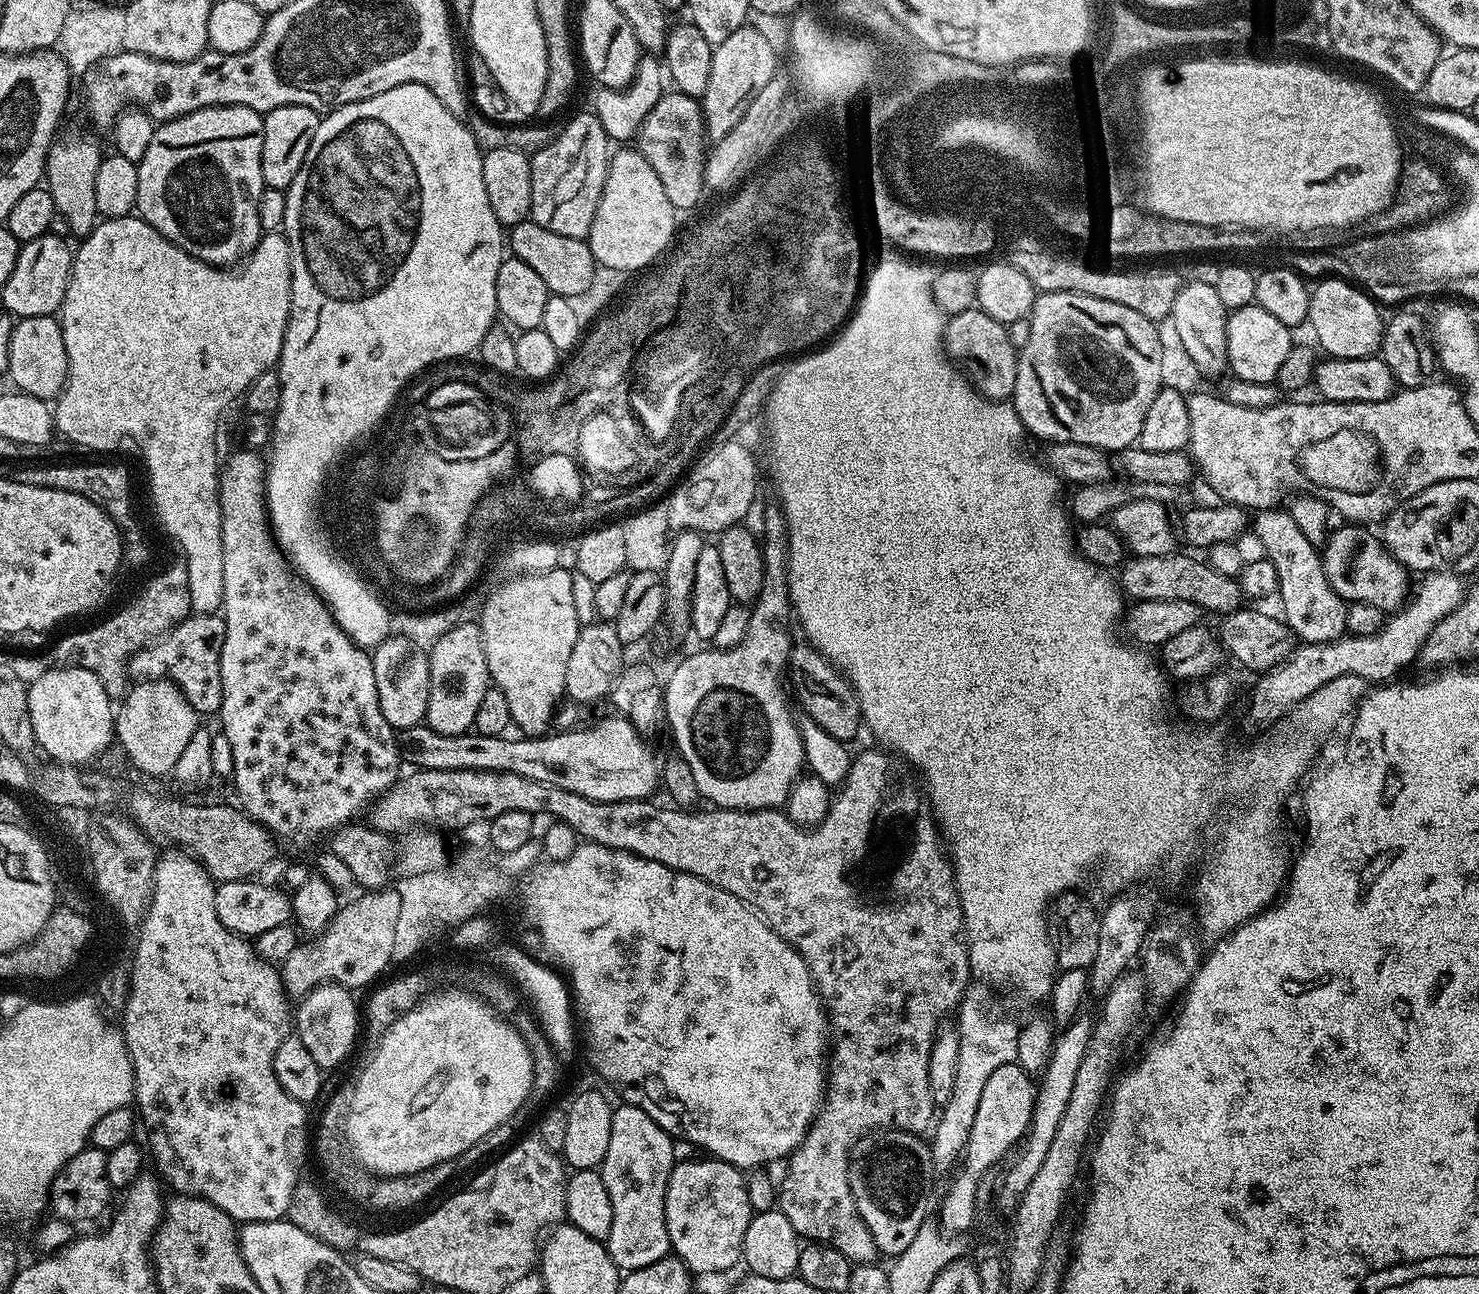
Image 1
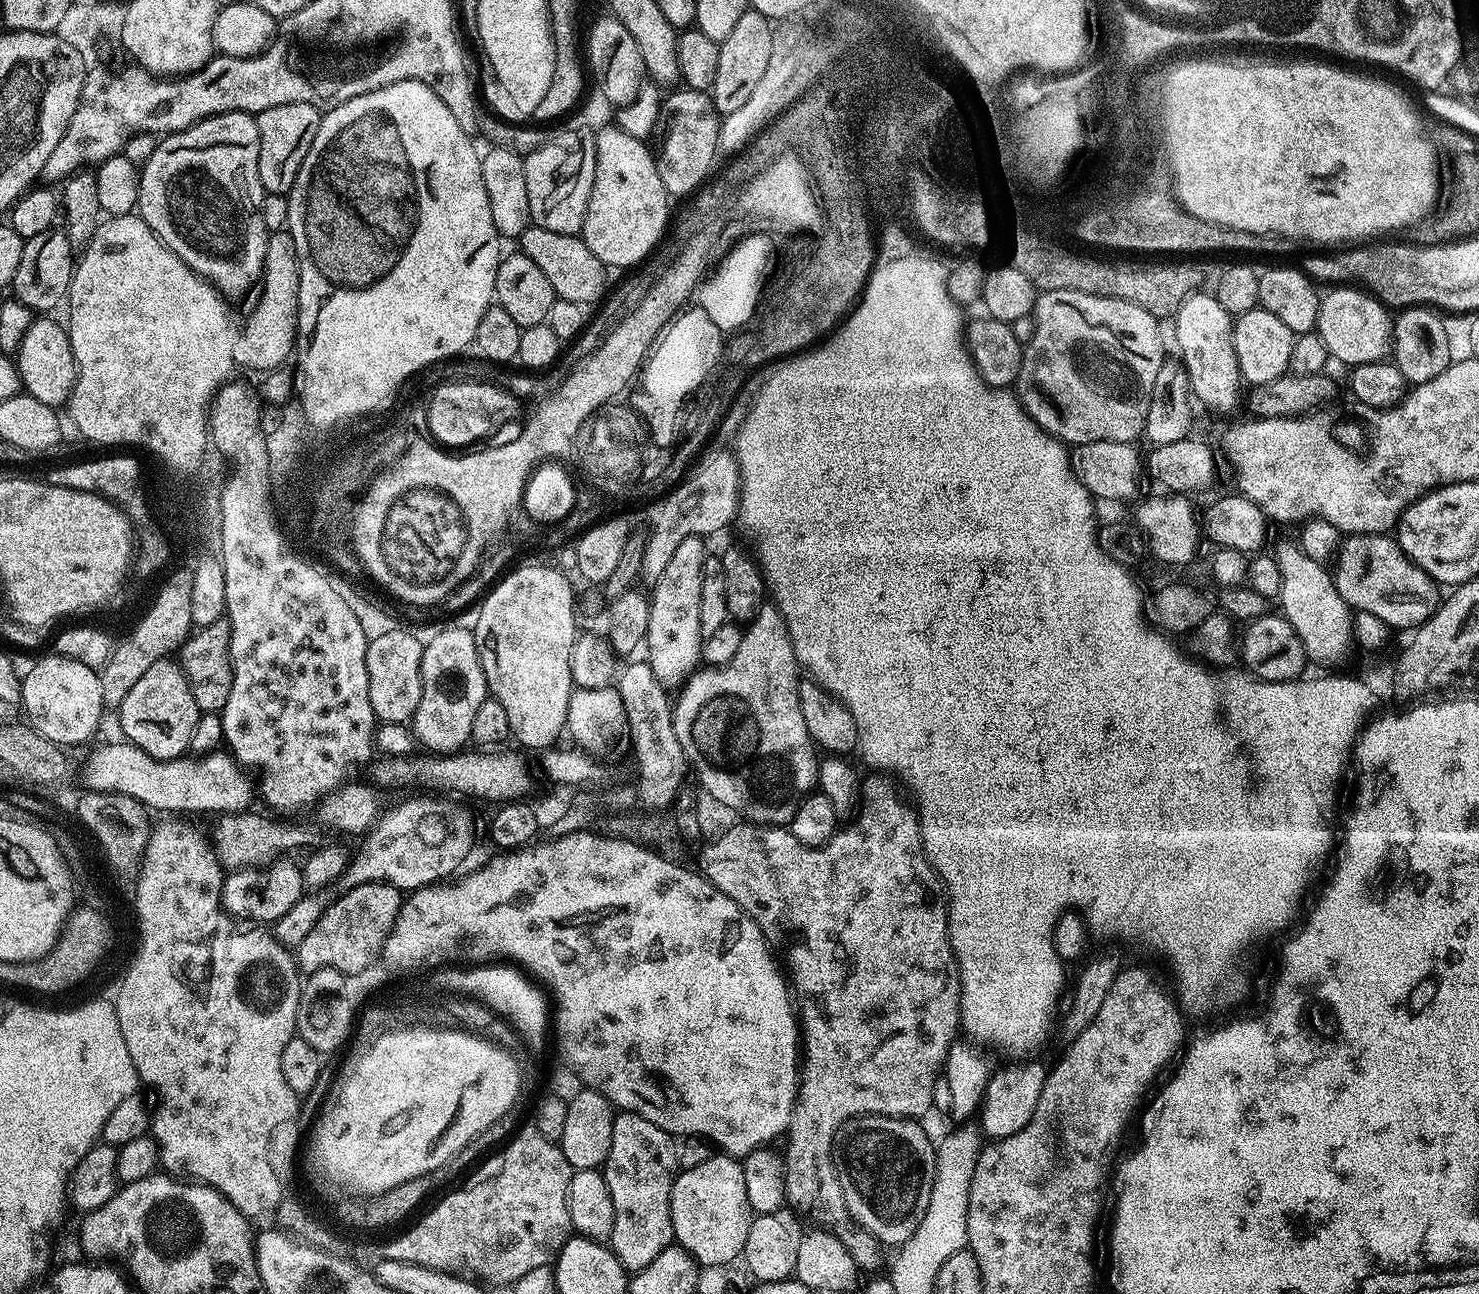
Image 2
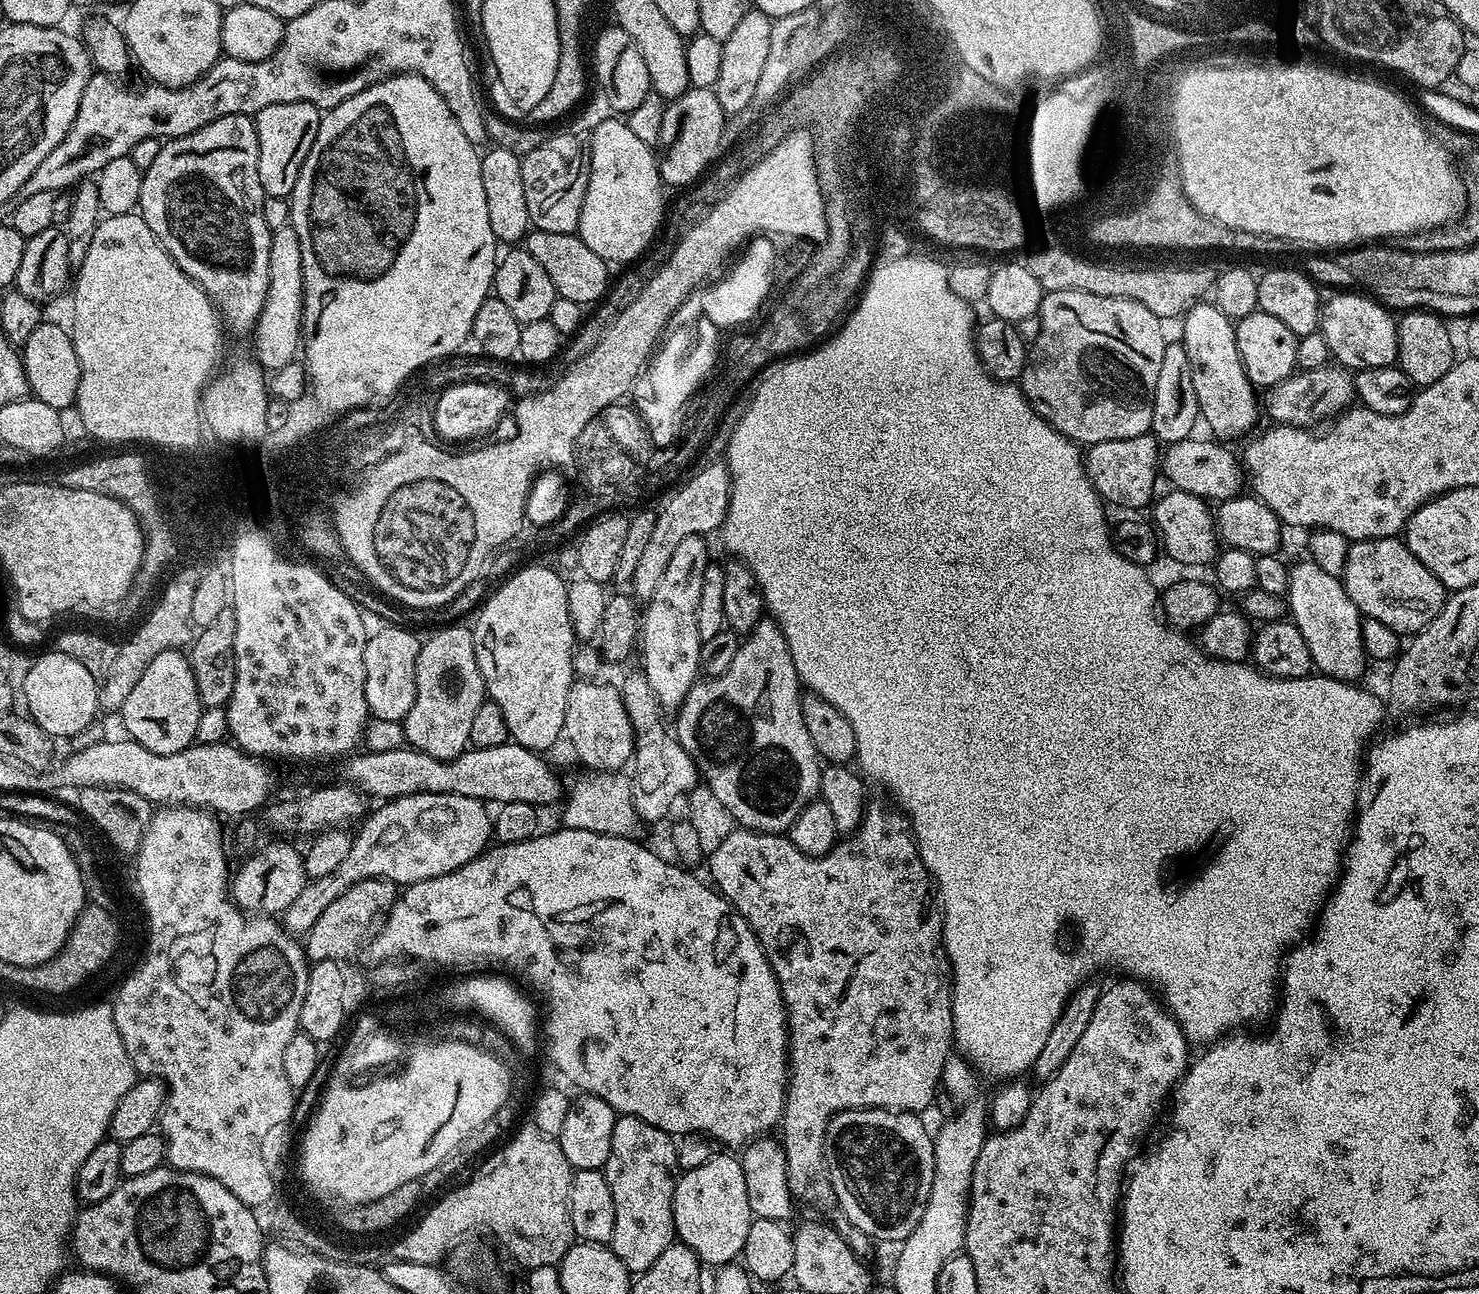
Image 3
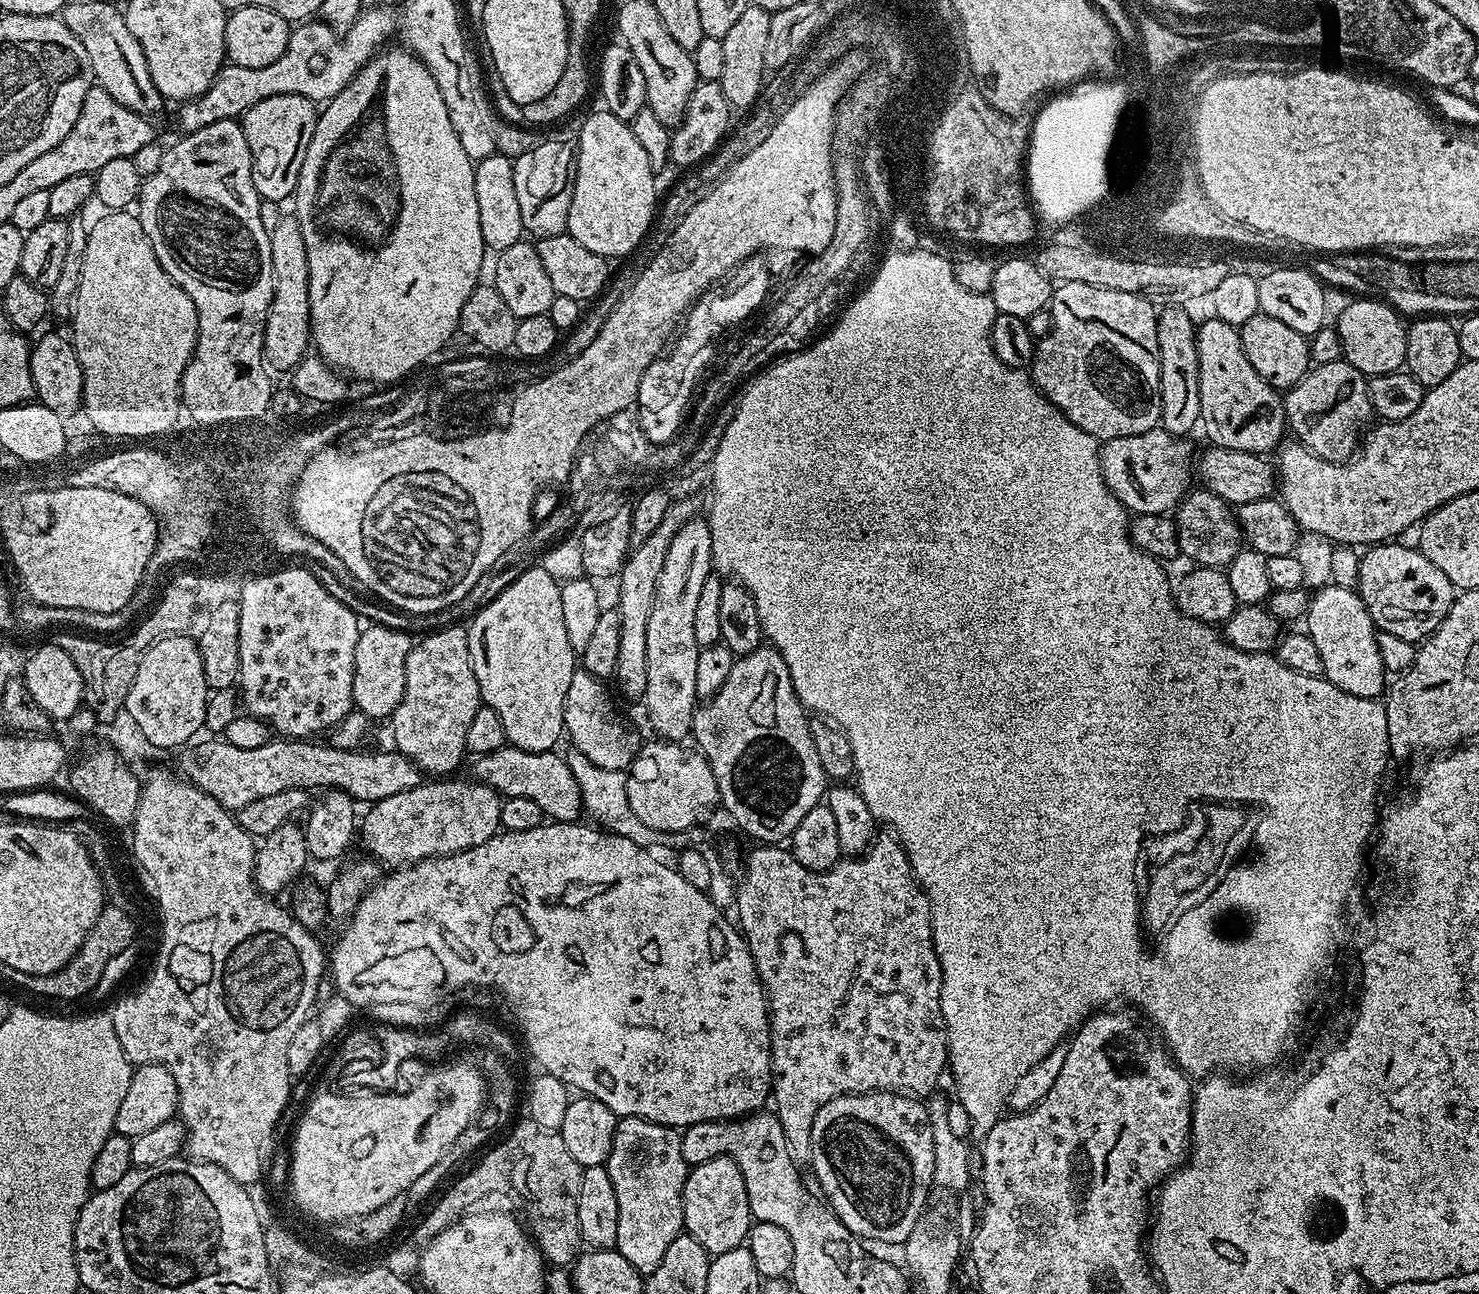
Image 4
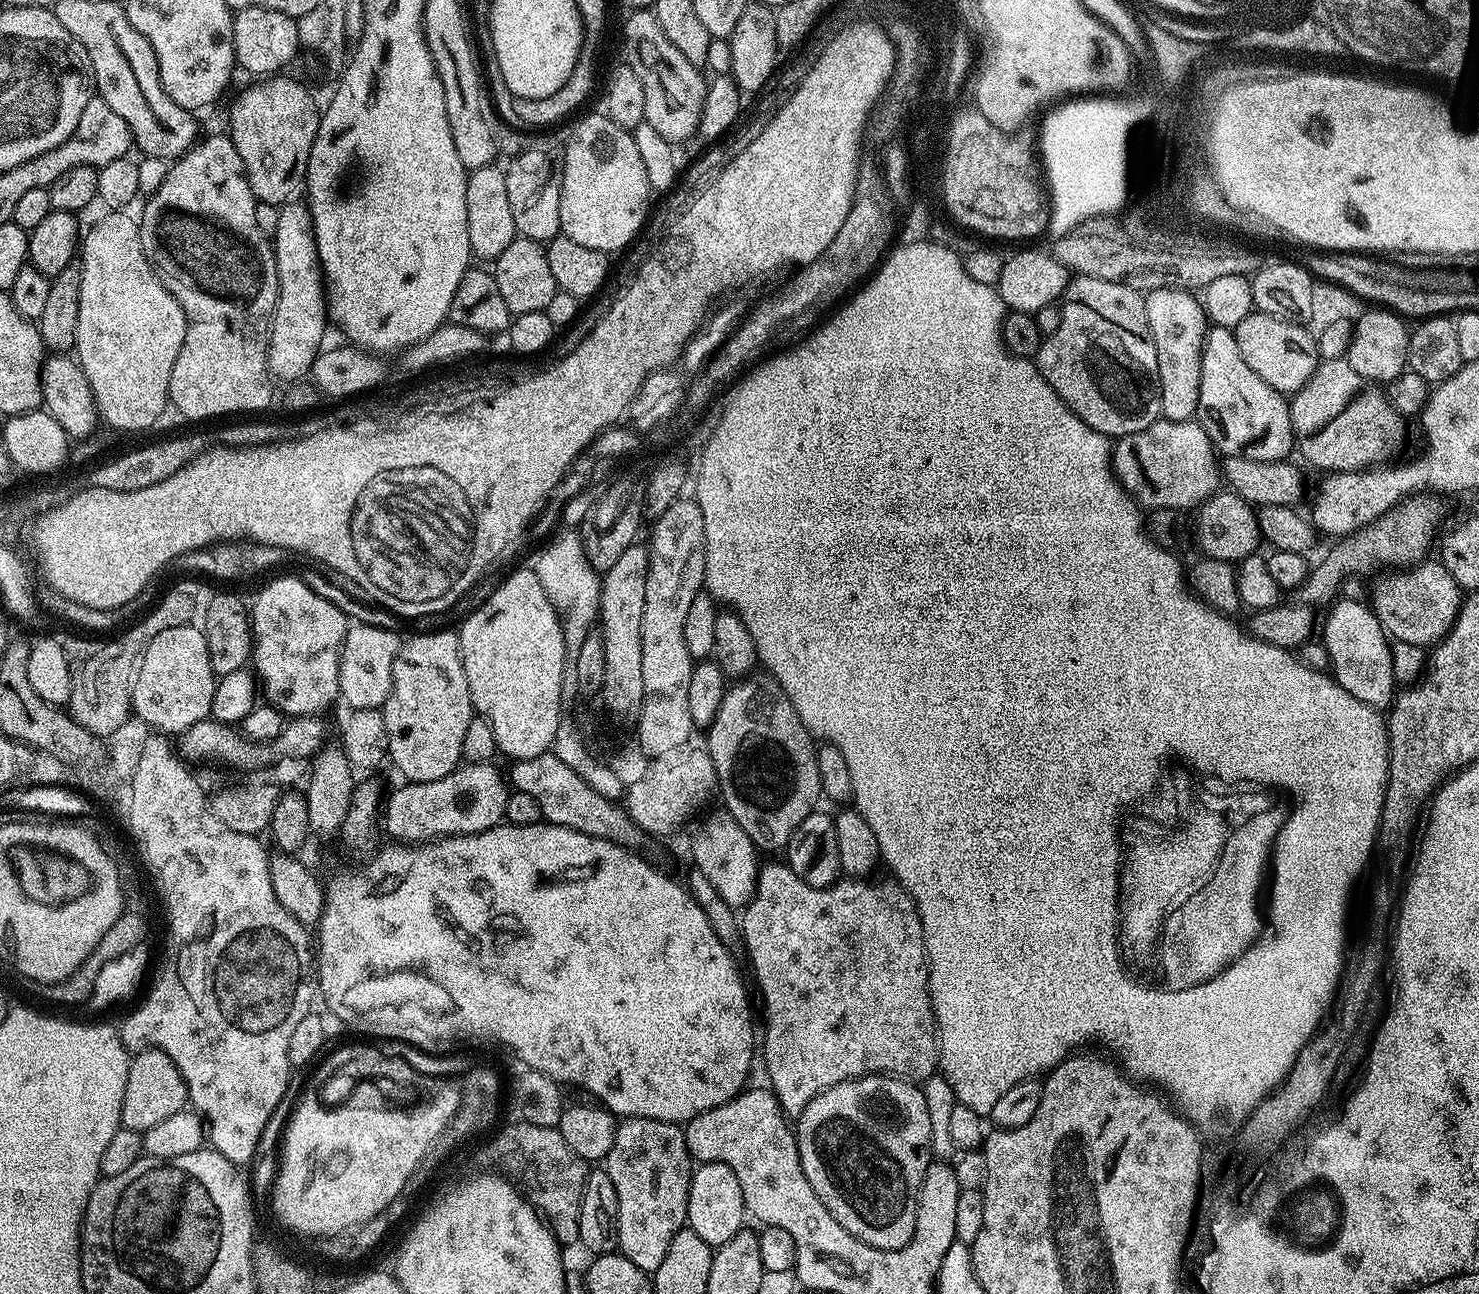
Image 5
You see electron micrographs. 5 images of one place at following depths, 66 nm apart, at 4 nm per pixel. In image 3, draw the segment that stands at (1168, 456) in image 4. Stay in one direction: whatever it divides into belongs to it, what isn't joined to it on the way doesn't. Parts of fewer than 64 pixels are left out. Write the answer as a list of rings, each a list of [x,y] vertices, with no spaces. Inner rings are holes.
[[[1149,434],[1089,444],[1083,453],[1082,463],[1094,490],[1109,505],[1121,504],[1124,508],[1147,509],[1153,503],[1152,491],[1156,488],[1156,476],[1158,480],[1162,468],[1162,448],[1155,436]]]

